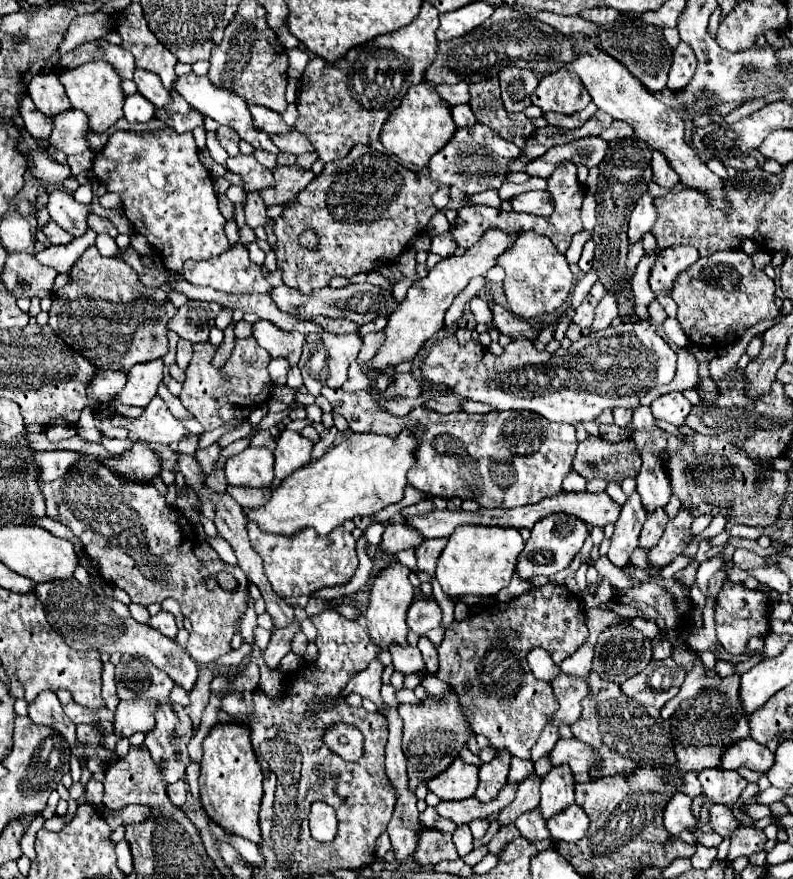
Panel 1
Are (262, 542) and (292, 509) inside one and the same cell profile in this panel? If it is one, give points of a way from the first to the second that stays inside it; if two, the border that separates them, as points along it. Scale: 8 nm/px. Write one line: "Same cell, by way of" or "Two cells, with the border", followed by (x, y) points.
Two cells, with the border (248, 520), (258, 523), (263, 531), (270, 534), (291, 536), (302, 528), (312, 527), (322, 536)

